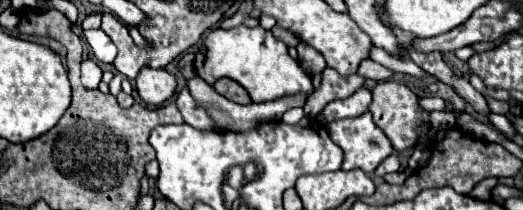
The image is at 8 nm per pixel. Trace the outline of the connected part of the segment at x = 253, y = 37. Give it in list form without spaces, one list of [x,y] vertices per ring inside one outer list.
[[[236,26],[230,30],[216,28],[202,42],[204,44],[196,52],[194,66],[198,76],[204,78],[208,84],[214,84],[214,80],[222,76],[232,78],[238,84],[246,86],[252,102],[266,102],[294,94],[310,96],[314,92],[310,76],[304,72],[300,62],[290,58],[286,44],[280,44],[280,40],[276,40],[270,30],[264,30],[260,26]]]

